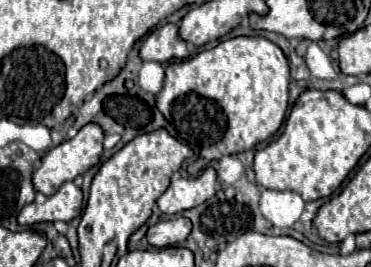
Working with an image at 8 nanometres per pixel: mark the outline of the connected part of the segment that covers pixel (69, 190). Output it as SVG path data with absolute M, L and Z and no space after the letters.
M64 182L60 190L46 198L44 204L28 204L18 214L20 226L32 226L38 222L70 222L82 212L82 190L72 182Z

